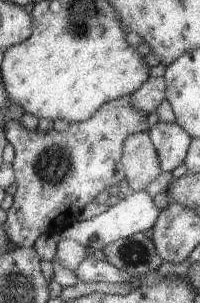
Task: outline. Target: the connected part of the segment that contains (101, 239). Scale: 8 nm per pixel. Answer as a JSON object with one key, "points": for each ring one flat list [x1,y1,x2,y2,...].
{"points":[[131,191,131,194,122,196,121,200,107,211,95,218,84,221,73,221,60,232,61,240,71,239,86,246,90,252,103,250,115,239,124,239,135,233,147,232,153,228,160,210,146,191]]}

